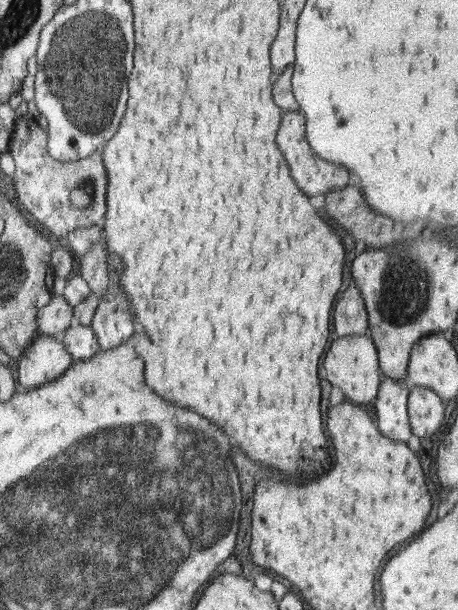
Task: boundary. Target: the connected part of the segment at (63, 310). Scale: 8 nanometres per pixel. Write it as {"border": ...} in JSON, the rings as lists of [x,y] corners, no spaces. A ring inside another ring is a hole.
{"border":[[[56,295],[49,306],[38,314],[39,335],[61,338],[75,322],[75,308],[68,305],[63,295]]]}

